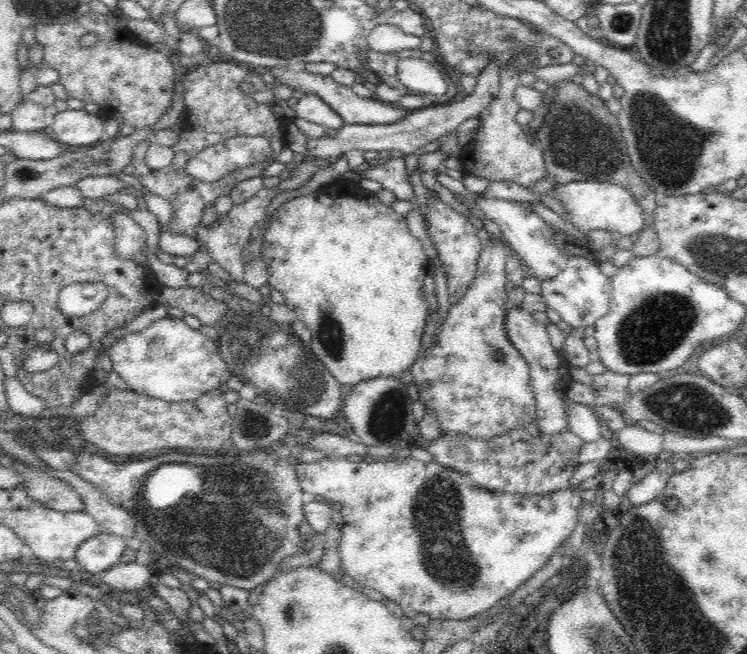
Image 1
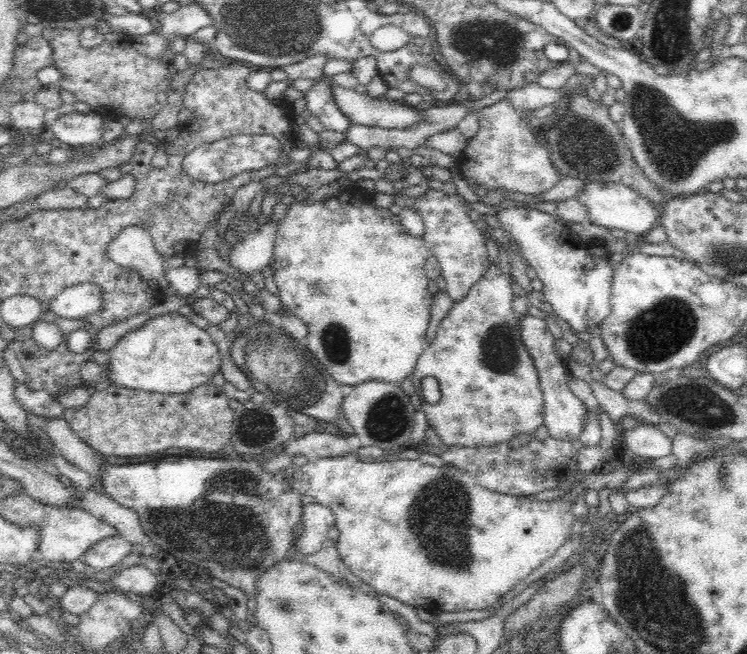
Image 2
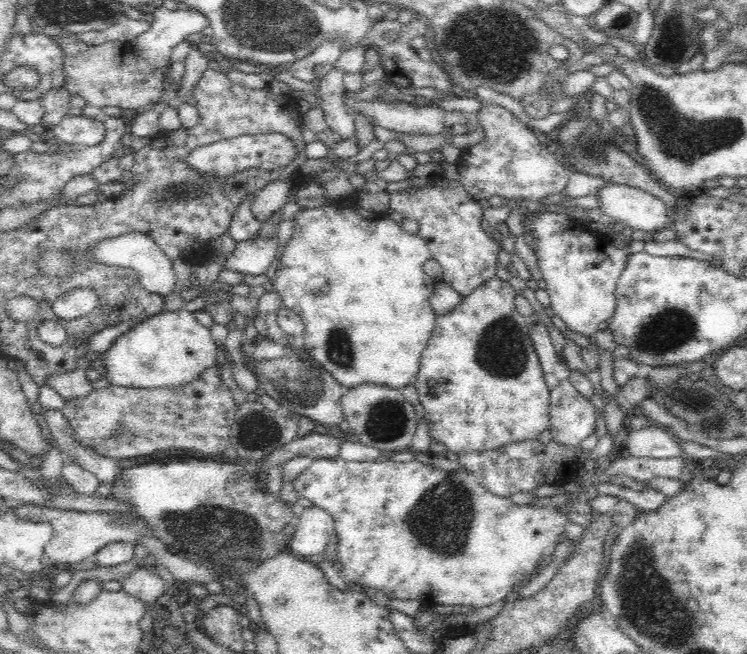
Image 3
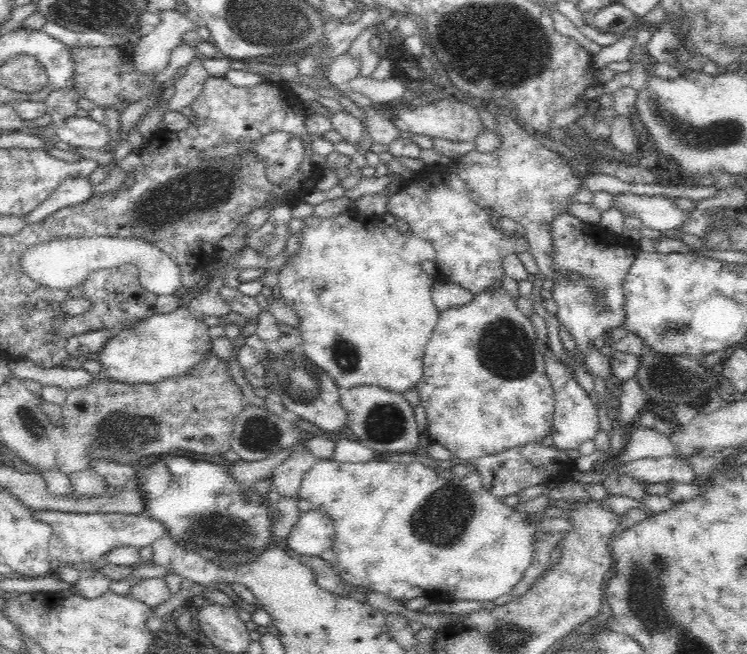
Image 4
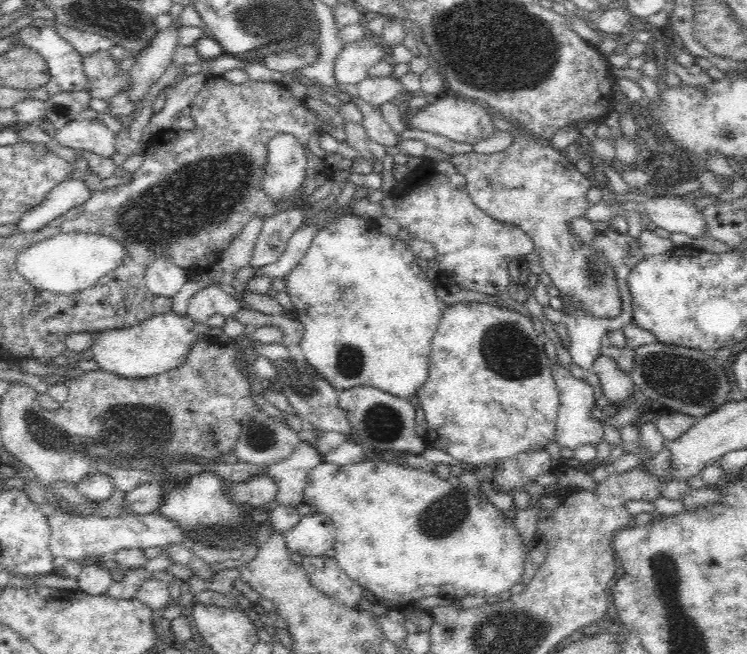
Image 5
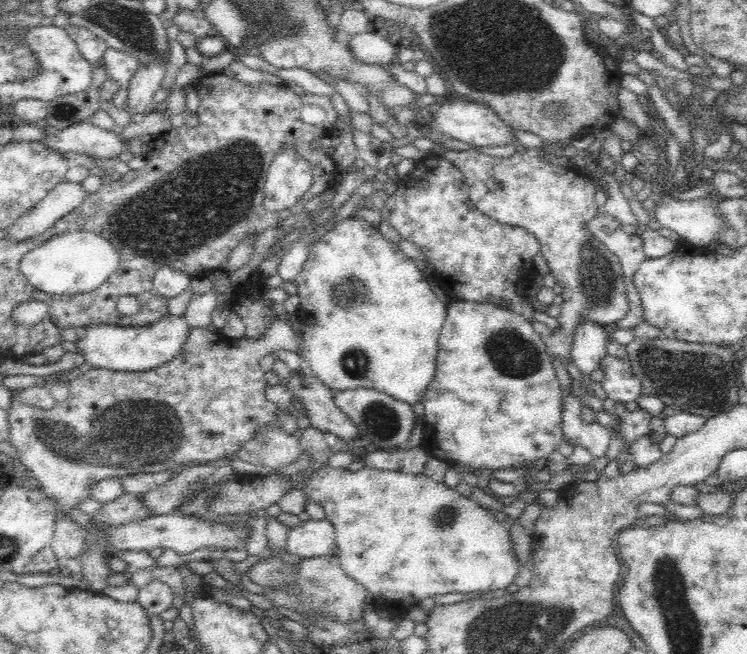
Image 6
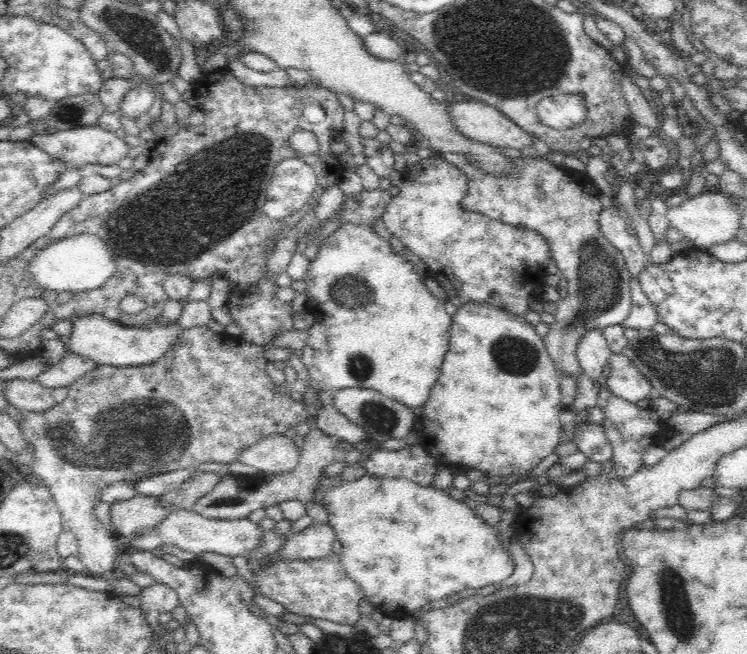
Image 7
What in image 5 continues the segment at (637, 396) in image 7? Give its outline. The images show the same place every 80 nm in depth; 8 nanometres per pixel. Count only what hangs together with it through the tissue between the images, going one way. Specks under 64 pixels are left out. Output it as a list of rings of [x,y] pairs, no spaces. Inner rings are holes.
[[[601,354],[593,363],[592,371],[600,378],[602,392],[610,403],[621,404],[622,400],[634,397],[636,386],[630,372],[620,368],[616,360]]]

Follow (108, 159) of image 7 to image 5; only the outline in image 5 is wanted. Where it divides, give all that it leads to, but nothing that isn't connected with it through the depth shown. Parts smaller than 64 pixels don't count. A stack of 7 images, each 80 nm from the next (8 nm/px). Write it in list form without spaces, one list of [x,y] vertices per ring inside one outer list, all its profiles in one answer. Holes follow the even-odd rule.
[[[78,119],[55,130],[52,135],[56,143],[67,149],[91,152],[103,158],[111,158],[117,154],[115,134],[103,124],[88,119]]]

